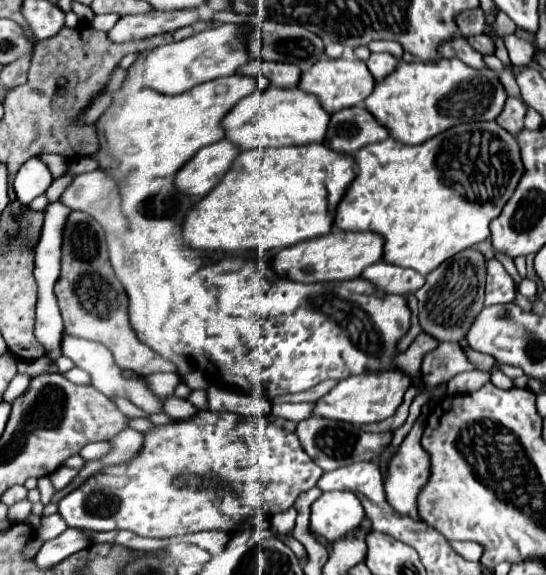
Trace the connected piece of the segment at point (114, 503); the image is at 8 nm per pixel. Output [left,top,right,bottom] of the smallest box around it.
[59,410,323,537]

